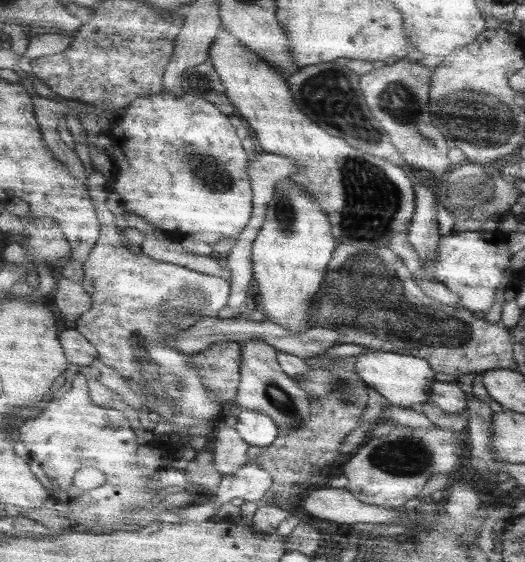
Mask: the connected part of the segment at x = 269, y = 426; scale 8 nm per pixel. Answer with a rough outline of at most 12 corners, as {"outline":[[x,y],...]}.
{"outline":[[241,410],[237,430],[251,446],[271,448],[279,424],[253,410]]}

